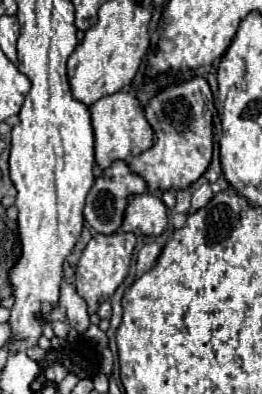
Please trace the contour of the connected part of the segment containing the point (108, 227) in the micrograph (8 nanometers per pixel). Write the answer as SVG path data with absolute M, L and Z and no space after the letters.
M114 161L112 167L104 169L102 175L94 181L92 189L88 191L88 197L86 197L86 207L84 207L84 219L86 223L96 231L96 233L102 233L102 235L112 235L120 229L122 225L122 217L126 213L126 205L128 205L128 199L132 195L138 195L138 193L144 193L146 191L146 181L138 175L134 175L130 169L128 169L128 163L124 161Z

